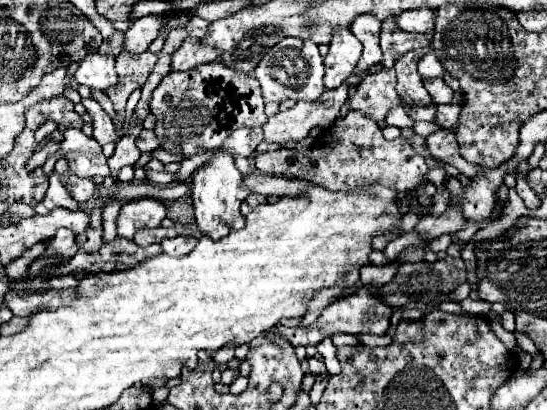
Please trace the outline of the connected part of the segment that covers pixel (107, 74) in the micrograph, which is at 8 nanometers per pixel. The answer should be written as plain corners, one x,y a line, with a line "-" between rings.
93,52
81,58
75,80
89,88
99,88
103,92
109,90
119,80
115,74
115,56
103,56
99,52

